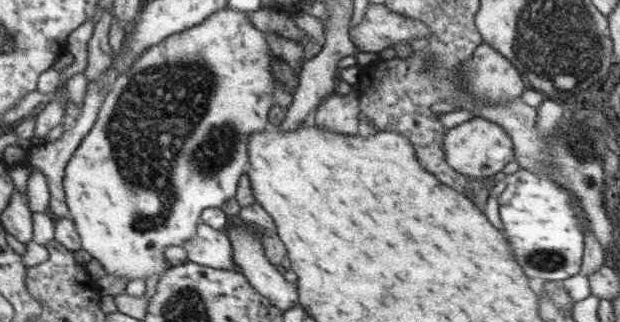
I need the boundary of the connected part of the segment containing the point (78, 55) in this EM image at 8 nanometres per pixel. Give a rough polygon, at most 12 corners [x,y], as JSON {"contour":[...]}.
{"contour":[[89,18],[68,36],[74,61],[58,70],[60,83],[85,71],[95,23]]}

